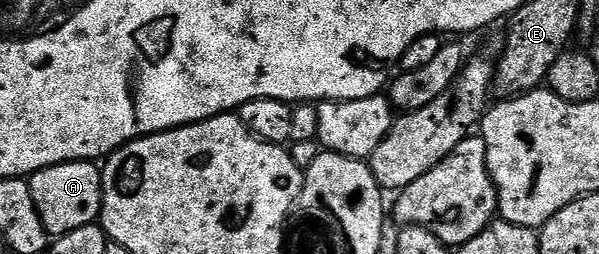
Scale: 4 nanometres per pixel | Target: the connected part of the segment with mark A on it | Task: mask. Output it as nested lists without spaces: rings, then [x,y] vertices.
[[[96,162],[60,163],[28,176],[31,197],[35,197],[35,209],[39,209],[39,217],[43,221],[50,236],[66,235],[75,229],[83,229],[83,225],[97,223],[101,218],[101,167]]]

